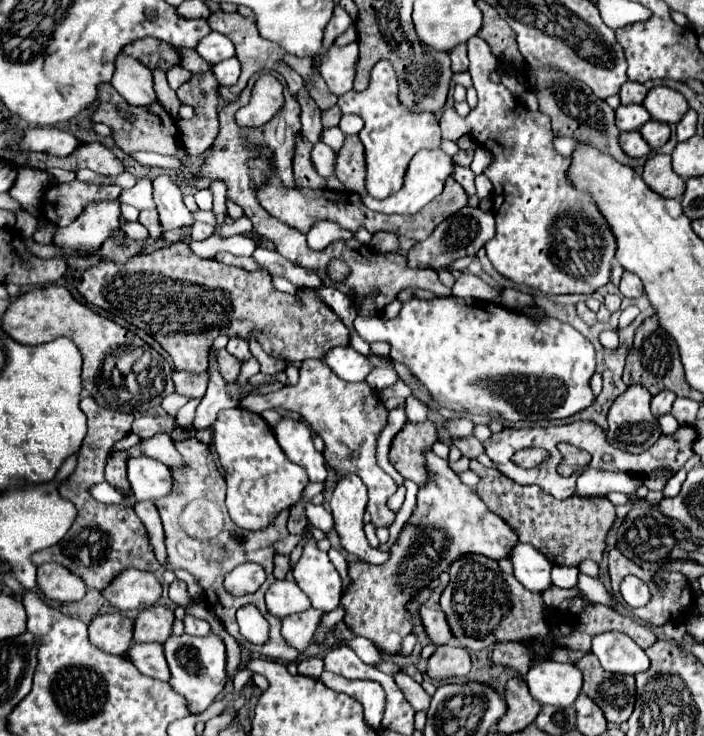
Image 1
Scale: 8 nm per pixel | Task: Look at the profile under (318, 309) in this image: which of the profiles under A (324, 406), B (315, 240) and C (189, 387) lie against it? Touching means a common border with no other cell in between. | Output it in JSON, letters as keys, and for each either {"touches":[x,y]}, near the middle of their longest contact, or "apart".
{"A":{"touches":[308,358]},"B":"apart","C":{"touches":[190,372]}}

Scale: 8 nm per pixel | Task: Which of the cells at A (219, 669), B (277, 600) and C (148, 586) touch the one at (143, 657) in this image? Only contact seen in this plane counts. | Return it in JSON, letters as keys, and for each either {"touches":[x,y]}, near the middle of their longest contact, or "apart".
{"A":{"touches":[166,661]},"B":"apart","C":"apart"}

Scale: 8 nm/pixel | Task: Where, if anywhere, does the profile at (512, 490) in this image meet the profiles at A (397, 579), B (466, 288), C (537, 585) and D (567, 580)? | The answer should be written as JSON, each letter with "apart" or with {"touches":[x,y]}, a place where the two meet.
{"A":{"touches":[497,514]},"B":"apart","C":{"touches":[537,551]},"D":{"touches":[565,566]}}

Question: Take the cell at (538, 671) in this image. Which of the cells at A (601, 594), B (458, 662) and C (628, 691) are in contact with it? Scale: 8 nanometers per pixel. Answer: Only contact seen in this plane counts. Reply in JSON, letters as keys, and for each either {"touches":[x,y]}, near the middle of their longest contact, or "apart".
{"A":"apart","B":"apart","C":{"touches":[582,676]}}

